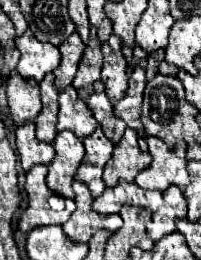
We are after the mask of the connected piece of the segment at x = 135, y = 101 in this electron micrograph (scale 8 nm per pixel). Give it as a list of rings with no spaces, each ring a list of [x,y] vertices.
[[[135,68],[131,78],[129,78],[129,88],[125,96],[113,106],[113,114],[119,116],[129,128],[133,128],[139,136],[139,148],[147,152],[147,140],[145,140],[145,130],[141,124],[141,100],[143,100],[143,90],[145,90],[145,70]]]

